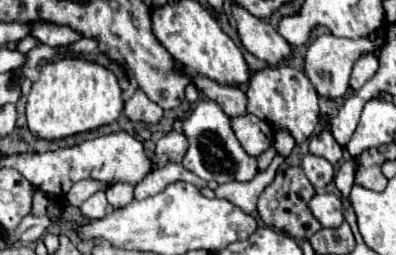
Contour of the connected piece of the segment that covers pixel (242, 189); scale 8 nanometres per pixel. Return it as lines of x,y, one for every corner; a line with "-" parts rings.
278,155
272,165
266,171
260,171
252,181
246,183
238,183
238,181
230,181
224,185
218,185
218,189
214,191
216,197
220,199
228,199
234,205
238,205
242,211
246,213
254,213
256,211
256,203
258,203
258,195
274,181
276,169
284,159

